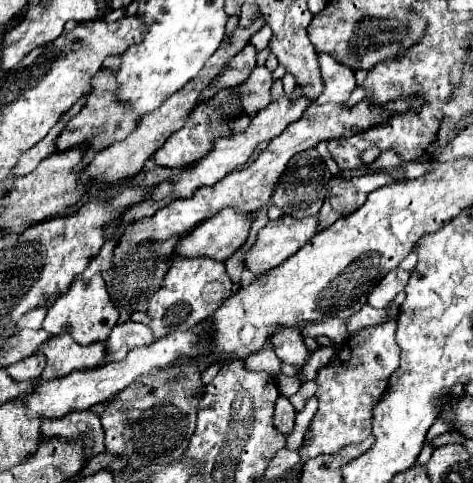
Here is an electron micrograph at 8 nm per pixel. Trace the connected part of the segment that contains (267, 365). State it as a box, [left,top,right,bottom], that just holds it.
[244,344,282,376]

